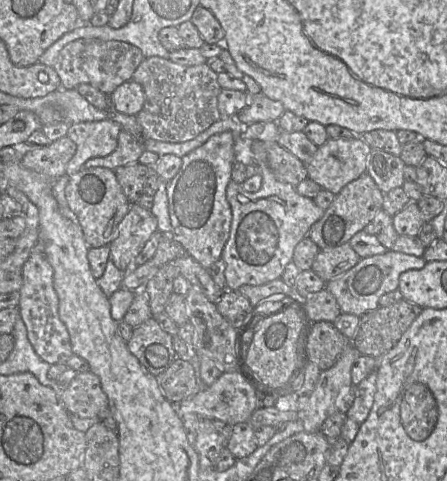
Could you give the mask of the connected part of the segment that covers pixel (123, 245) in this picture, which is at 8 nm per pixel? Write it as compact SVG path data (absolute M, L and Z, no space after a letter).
M137 203L131 204L129 212L119 224L117 237L109 245L110 259L114 265L122 271L129 271L156 231L158 225L153 213Z

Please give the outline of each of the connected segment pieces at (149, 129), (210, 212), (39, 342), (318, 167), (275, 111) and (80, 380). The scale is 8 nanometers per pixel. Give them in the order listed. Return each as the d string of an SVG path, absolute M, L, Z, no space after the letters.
M161 57L144 58L135 70L132 80L139 83L145 93L142 110L135 116L146 138L168 143L182 143L196 138L221 118L218 110L218 96L221 87L218 74L203 63L196 66L182 66Z
M227 131L215 134L203 145L185 155L179 173L171 181L166 182L172 231L171 234L164 235L171 235L183 246L188 255L207 270L222 259L222 252L230 235L232 211L226 198L226 190L232 180L231 174L235 161L232 133Z
M41 241L32 248L22 267L23 284L18 309L27 329L28 339L38 356L50 365L66 363L73 355L70 336L59 317L59 299L53 286L53 268L48 262Z
M360 136L328 138L306 163L308 178L322 189L337 194L349 182L366 173L370 150Z
M260 92L258 95L249 96L247 106L235 118L243 126L257 122L277 122L284 111L286 109L282 103L272 100Z
M91 371L81 372L62 391L61 401L69 414L80 418L96 418L98 414L109 408L107 395L101 387L100 379Z

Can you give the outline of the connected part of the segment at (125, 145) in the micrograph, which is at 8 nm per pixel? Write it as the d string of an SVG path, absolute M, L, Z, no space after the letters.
M121 129L118 136L118 145L114 152L106 157L89 159L84 164L84 168L103 167L115 171L119 167L139 162L139 158L144 151L140 142Z

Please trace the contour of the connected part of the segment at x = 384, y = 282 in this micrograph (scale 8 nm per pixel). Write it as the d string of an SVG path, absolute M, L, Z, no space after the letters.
M387 249L381 254L361 258L347 272L326 282L325 289L335 297L342 313L361 316L378 307L379 298L383 294L398 289L401 273L407 270L421 269L425 264L426 261L422 256Z

